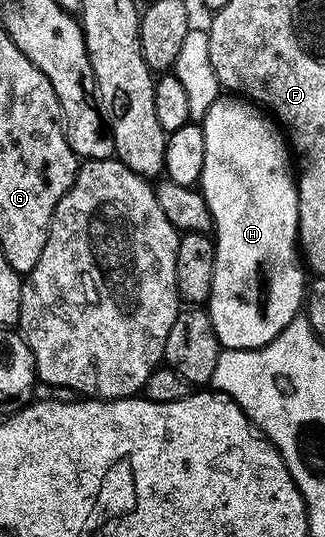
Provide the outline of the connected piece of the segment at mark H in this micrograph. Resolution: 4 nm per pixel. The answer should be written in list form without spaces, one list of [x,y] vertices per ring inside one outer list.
[[[232,94],[217,96],[202,123],[206,162],[202,166],[198,188],[204,193],[204,201],[212,215],[216,241],[214,286],[206,305],[208,317],[221,349],[264,348],[282,334],[306,300],[305,269],[298,251],[298,180],[290,159],[290,148],[285,133],[271,115],[265,114],[255,103]]]

